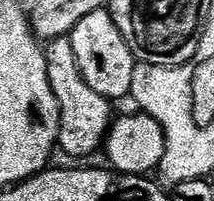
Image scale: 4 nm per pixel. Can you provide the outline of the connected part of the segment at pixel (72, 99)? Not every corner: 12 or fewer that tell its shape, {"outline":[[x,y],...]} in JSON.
{"outline":[[67,36],[46,41],[57,144],[87,156],[113,122]]}

